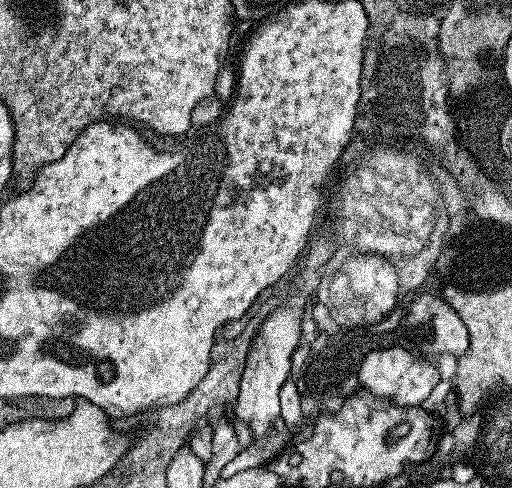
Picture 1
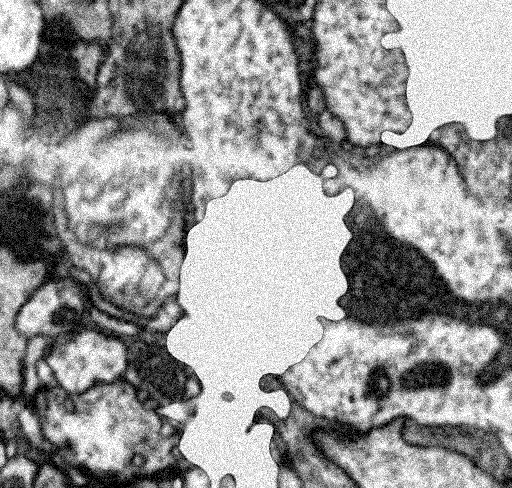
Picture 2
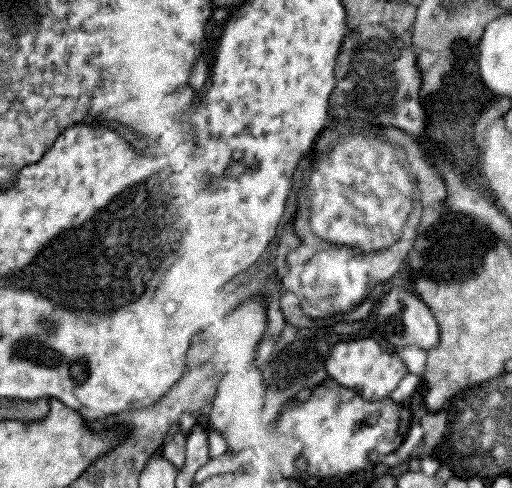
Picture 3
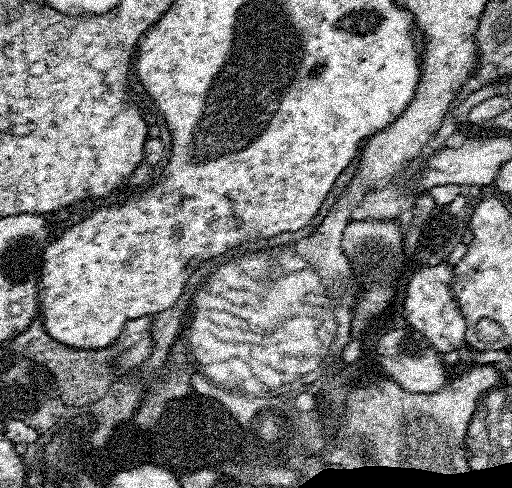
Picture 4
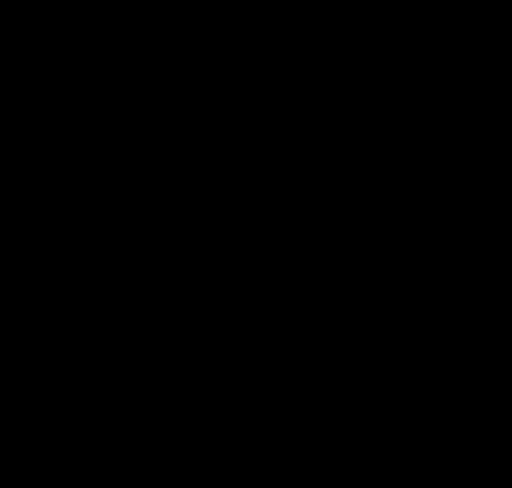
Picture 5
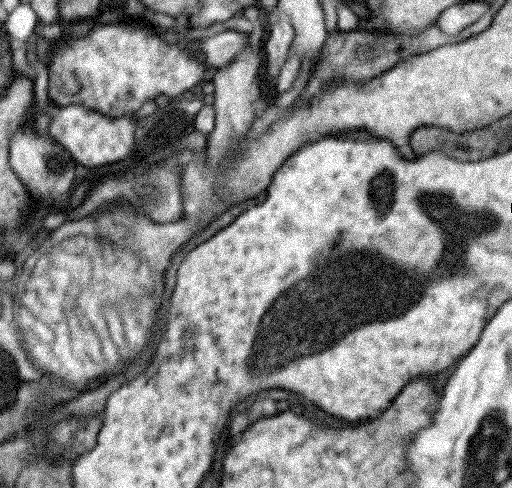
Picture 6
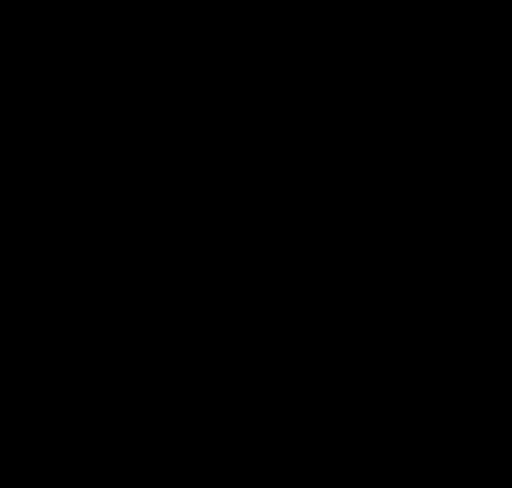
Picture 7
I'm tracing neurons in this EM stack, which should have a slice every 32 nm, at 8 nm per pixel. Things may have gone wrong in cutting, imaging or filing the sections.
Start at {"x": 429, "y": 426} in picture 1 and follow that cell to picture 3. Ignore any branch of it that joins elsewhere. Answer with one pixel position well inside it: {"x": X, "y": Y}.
{"x": 331, "y": 430}

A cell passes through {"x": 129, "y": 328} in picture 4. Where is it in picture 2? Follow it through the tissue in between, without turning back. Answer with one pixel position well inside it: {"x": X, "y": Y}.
{"x": 141, "y": 72}

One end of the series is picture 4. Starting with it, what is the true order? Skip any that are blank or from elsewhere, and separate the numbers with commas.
4, 6, 2, 3, 1

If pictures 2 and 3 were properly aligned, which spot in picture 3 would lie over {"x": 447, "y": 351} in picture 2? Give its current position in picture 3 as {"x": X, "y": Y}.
{"x": 16, "y": 325}

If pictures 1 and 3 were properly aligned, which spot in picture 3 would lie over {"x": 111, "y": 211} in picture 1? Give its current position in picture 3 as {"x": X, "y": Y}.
{"x": 89, "y": 213}

